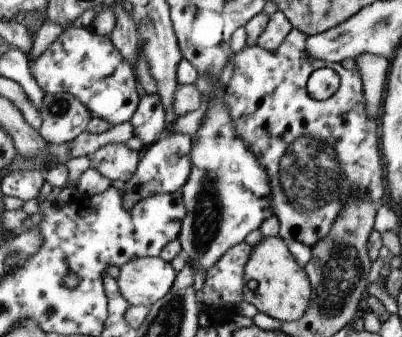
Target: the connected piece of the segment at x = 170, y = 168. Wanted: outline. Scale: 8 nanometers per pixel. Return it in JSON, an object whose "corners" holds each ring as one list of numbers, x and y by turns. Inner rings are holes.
{"corners":[[169,134,161,138,151,147,142,151,142,161,138,165,138,173,125,183,124,205,130,210,142,199,153,194,174,194,181,192,189,181,192,171,191,152,194,137,187,134]]}

